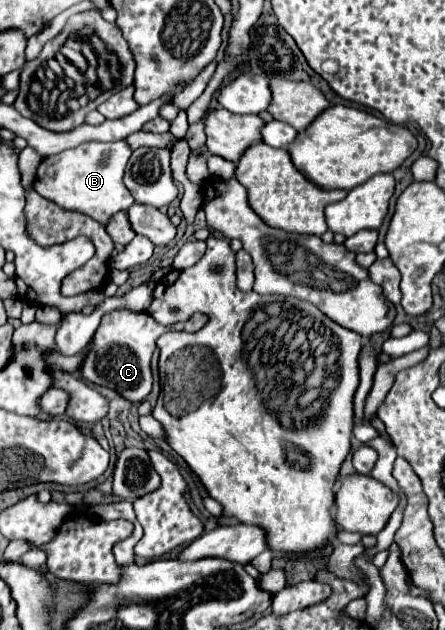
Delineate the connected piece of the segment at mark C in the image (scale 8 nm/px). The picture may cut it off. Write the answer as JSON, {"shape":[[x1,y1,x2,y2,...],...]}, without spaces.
{"shape":[[113,311,103,317,95,337,93,351,87,353,87,359,81,367,81,377,93,385,103,385,117,391,131,403,143,403,153,387,151,377,151,357,157,349,155,341,167,331,195,331,201,327,201,317,193,317,187,323,159,325,149,313,133,311]]}

